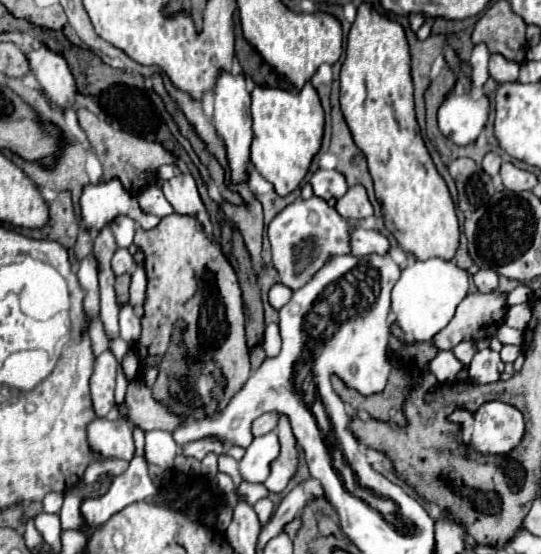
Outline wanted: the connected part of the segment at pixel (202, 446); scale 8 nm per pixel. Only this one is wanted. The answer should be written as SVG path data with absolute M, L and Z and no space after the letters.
M206 438L206 440L196 440L196 442L188 442L180 448L180 454L182 456L194 456L196 460L202 460L208 452L216 452L216 454L222 454L226 448L214 440L214 438Z

